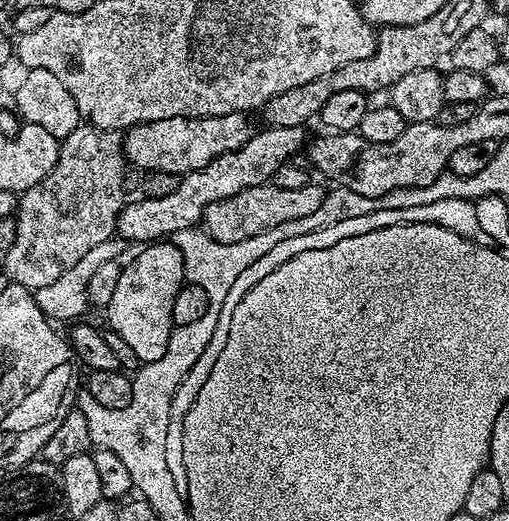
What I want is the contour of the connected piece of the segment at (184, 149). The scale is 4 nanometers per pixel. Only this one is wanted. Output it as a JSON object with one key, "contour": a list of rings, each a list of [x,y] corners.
{"contour":[[[239,111],[205,119],[170,117],[162,121],[139,123],[137,127],[129,127],[123,132],[124,158],[131,166],[133,163],[140,167],[141,172],[174,173],[183,177],[210,165],[214,157],[222,157],[222,153],[246,145],[254,133],[254,126],[248,119],[251,118],[245,112]]]}

